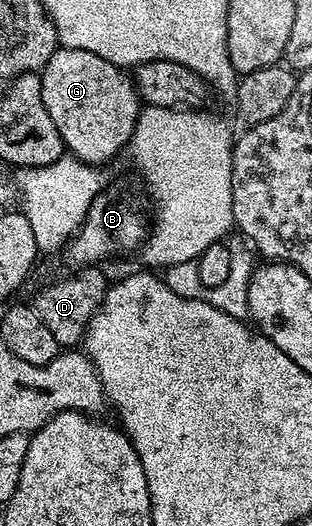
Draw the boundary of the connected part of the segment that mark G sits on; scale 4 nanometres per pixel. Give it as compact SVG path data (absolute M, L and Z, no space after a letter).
M60 46L39 71L42 104L58 128L65 151L80 161L99 162L110 159L127 145L142 109L131 77L115 66L111 57L86 52L82 48Z

